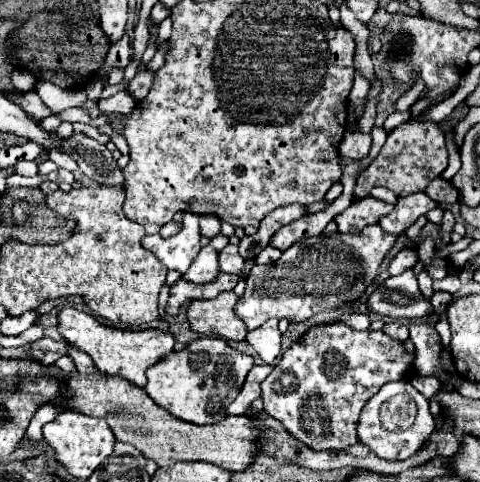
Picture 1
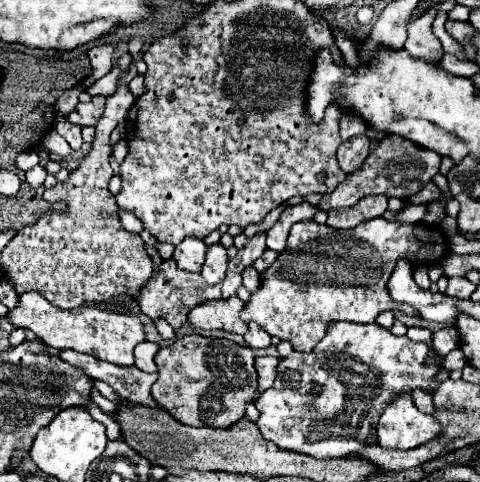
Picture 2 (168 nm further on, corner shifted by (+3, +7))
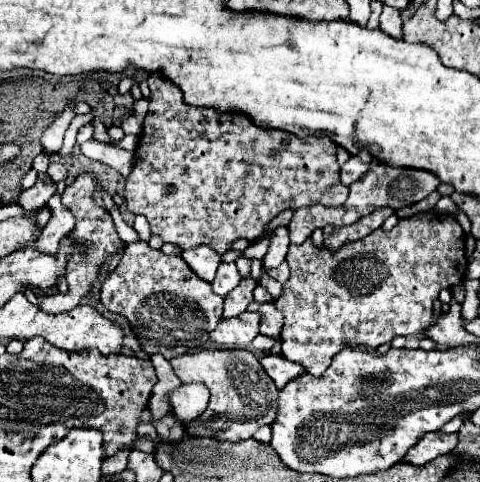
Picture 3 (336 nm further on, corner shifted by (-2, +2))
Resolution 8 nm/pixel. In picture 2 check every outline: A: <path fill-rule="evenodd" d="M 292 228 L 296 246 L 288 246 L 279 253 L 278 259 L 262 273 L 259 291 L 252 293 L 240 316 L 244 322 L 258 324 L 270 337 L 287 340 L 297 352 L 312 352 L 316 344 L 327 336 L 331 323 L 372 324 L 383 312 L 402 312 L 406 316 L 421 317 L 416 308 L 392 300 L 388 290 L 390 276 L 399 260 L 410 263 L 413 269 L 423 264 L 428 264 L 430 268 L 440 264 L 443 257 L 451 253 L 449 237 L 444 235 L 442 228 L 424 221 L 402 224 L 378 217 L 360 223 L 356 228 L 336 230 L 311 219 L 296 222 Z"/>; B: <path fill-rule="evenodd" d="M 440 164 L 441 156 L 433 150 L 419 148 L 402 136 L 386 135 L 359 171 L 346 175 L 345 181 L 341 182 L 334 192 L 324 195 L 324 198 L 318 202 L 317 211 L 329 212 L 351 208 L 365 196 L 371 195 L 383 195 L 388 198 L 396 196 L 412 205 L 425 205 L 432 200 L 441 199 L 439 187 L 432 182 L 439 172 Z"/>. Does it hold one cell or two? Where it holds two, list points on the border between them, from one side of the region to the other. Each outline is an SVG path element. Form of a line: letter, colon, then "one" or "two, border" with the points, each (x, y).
A: one
B: two, border (431, 181), (428, 181), (410, 195), (407, 200)

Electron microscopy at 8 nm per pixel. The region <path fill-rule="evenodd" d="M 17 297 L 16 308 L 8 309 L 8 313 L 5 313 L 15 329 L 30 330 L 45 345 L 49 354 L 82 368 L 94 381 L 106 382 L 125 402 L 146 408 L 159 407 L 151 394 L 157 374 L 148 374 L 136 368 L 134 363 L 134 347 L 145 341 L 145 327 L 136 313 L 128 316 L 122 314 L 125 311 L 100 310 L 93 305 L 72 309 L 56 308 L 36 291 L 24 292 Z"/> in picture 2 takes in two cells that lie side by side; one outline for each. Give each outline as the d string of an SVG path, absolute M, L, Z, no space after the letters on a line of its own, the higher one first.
M36 291L18 295L16 308L8 309L6 318L14 328L30 330L36 338L55 351L72 350L81 354L89 354L117 366L132 367L134 363L134 347L145 341L144 326L136 313L133 316L122 314L125 311L103 310L93 305L82 305L72 309L56 308Z
M46 347L46 350L49 354L54 354L73 366L82 368L94 381L106 382L125 399L125 402L132 402L132 404L139 404L146 408L159 407L151 394L152 385L158 378L156 373L148 374L136 366L117 366L98 360L89 354L81 354L72 350L55 351L49 347Z

